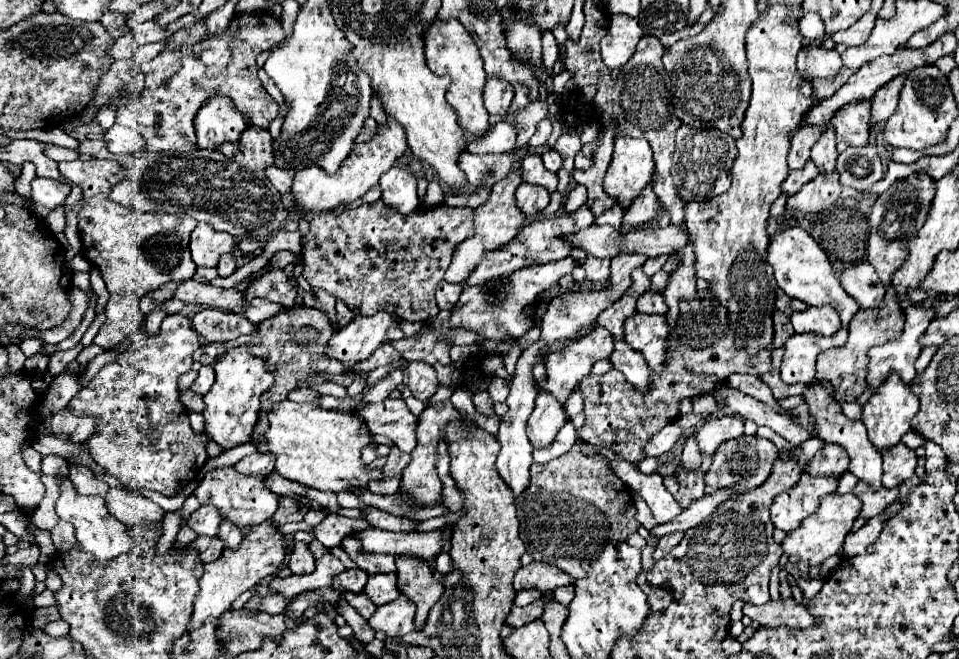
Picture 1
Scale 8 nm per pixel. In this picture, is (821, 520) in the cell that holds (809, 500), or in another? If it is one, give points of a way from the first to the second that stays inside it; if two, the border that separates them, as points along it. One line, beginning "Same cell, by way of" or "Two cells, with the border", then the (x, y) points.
Two cells, with the border (787, 533), (799, 528), (801, 522), (807, 516), (817, 511), (821, 498), (835, 493)

